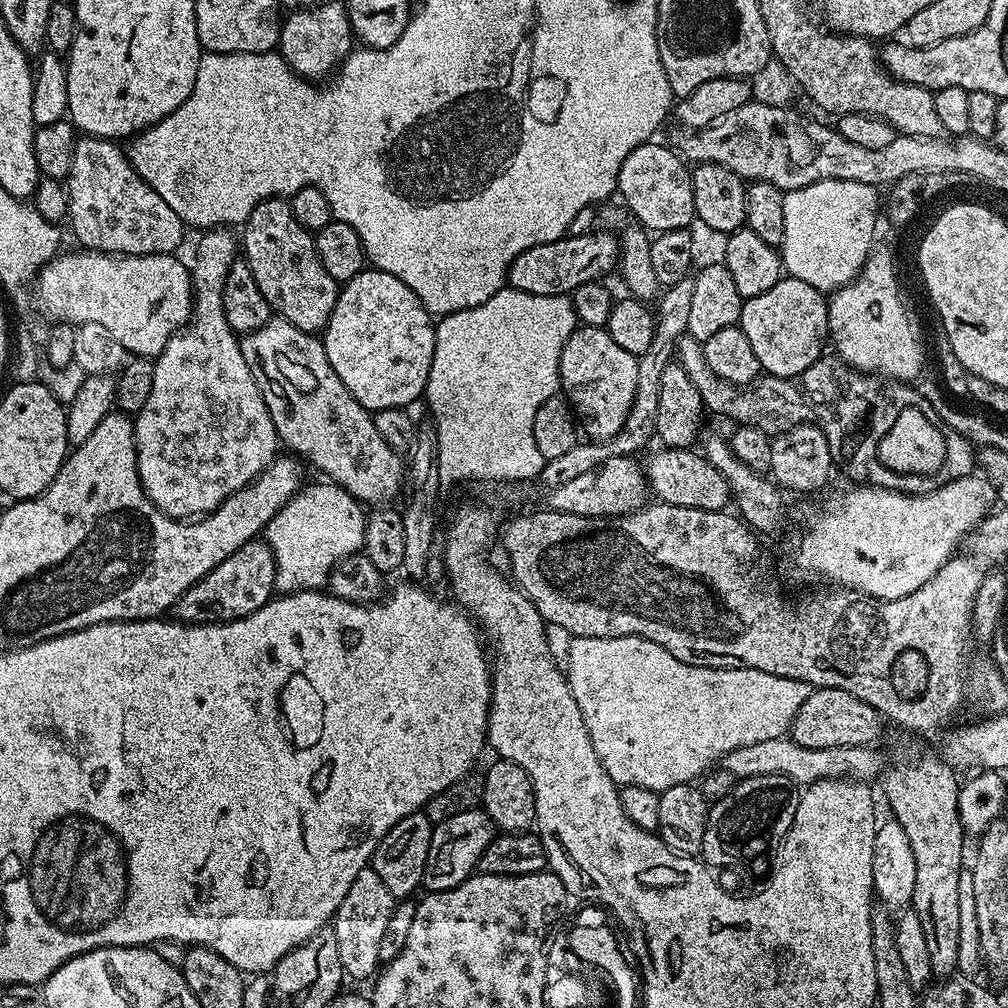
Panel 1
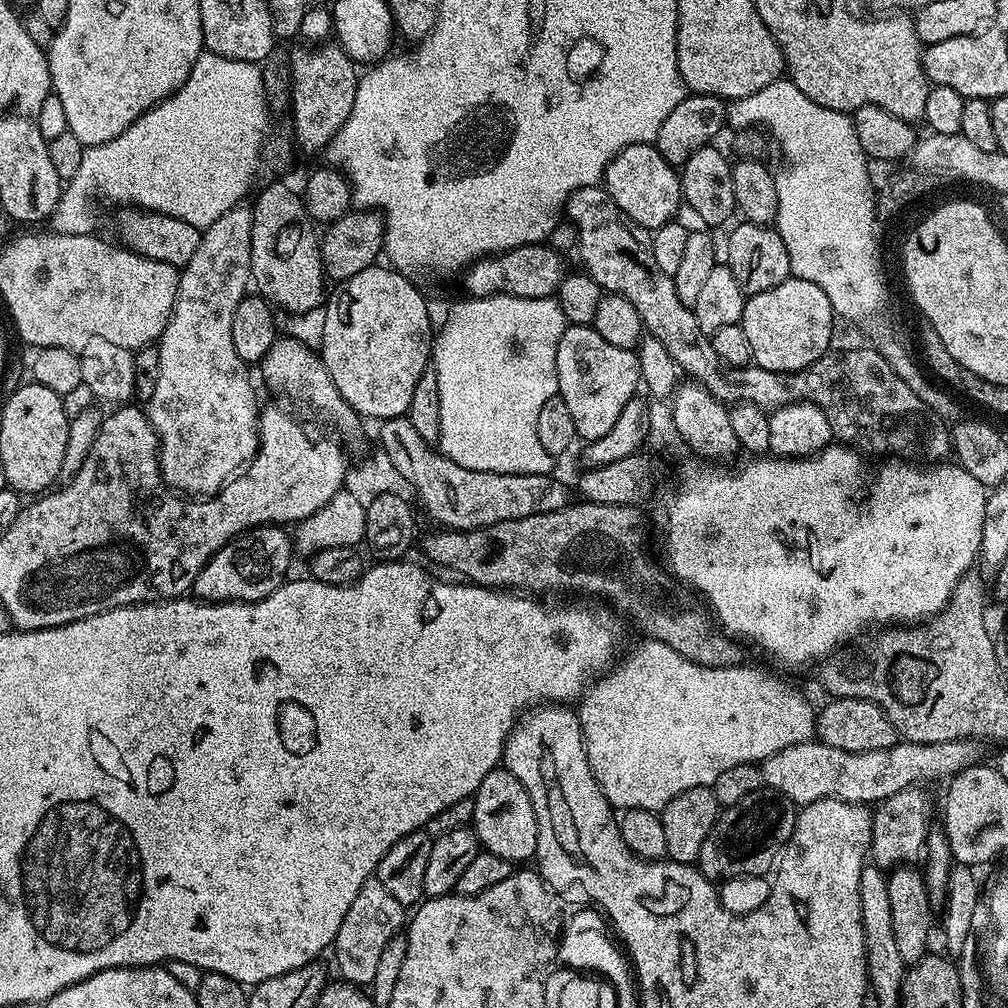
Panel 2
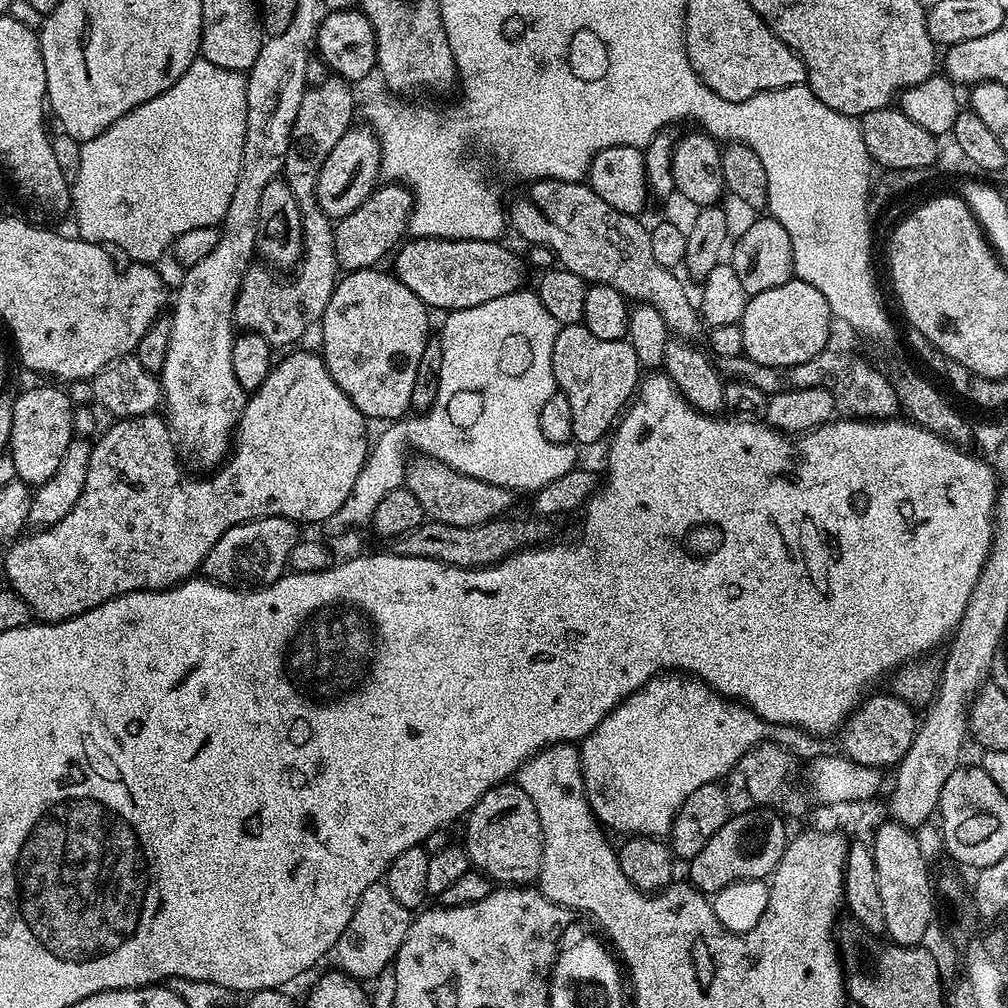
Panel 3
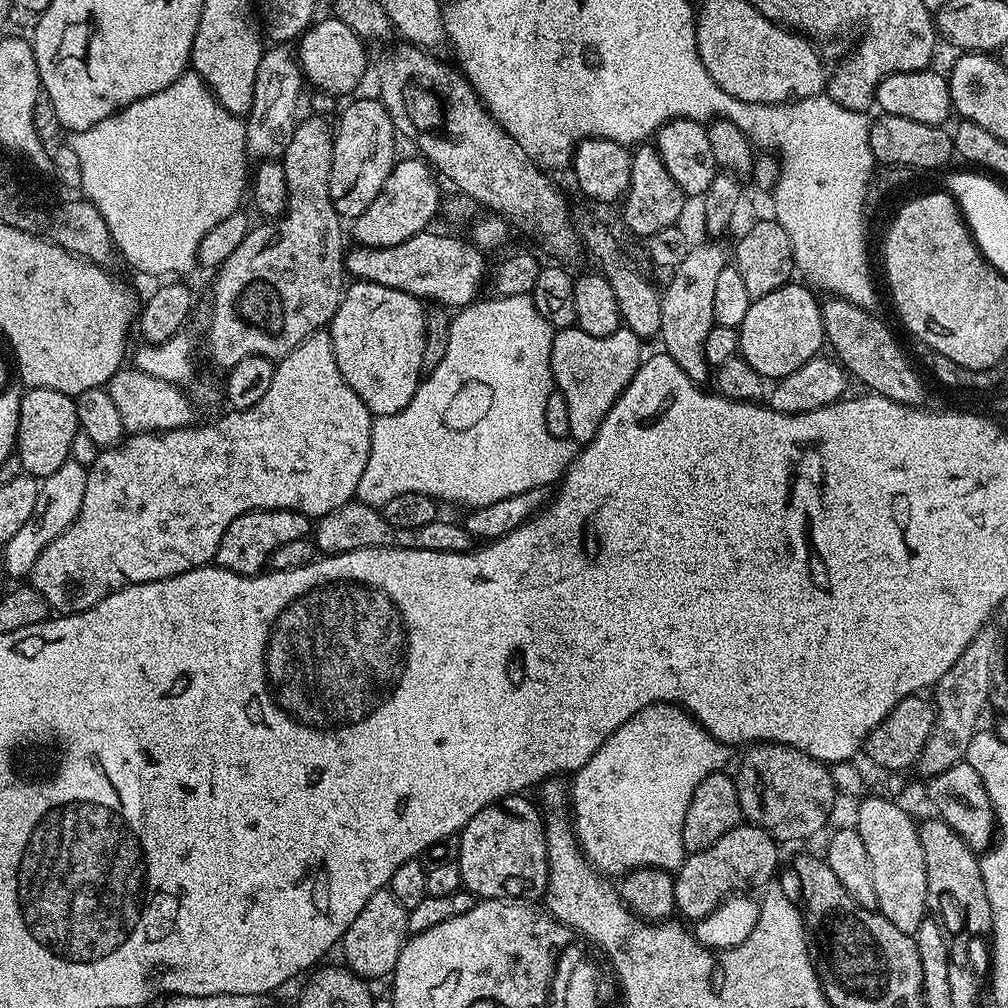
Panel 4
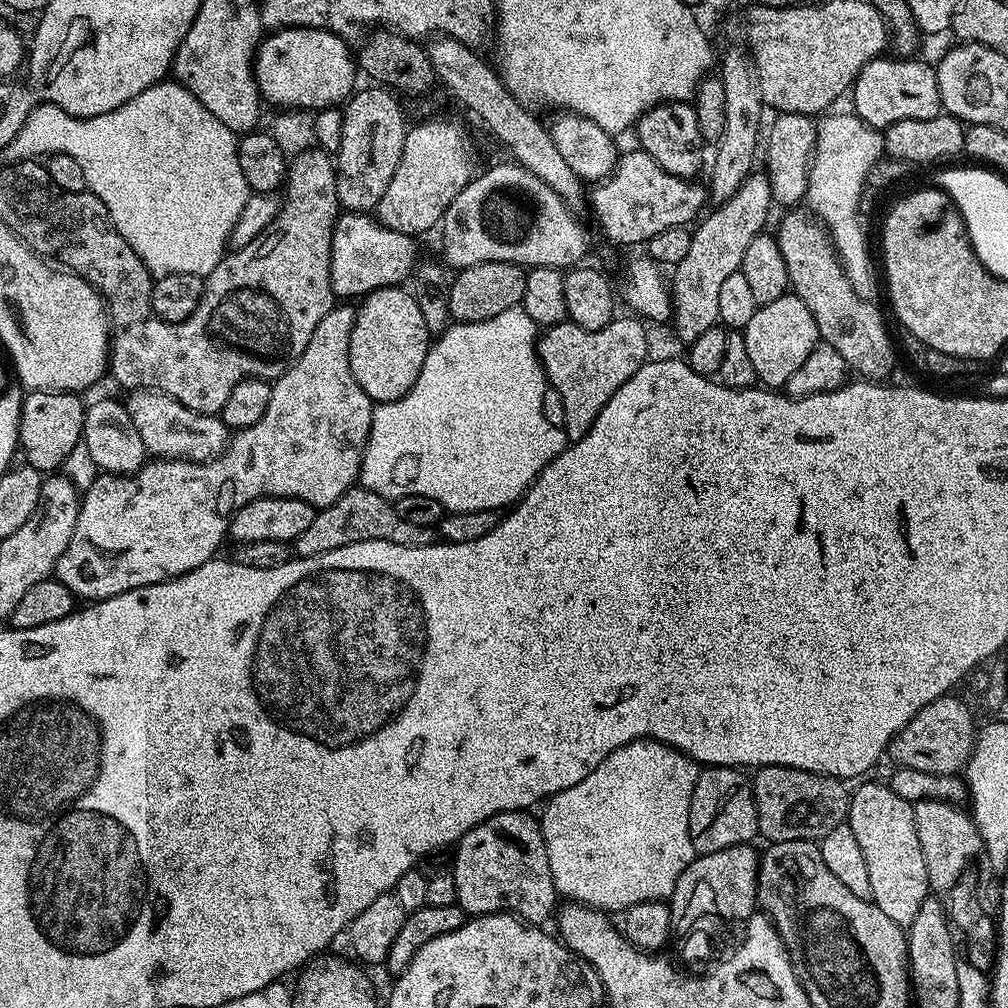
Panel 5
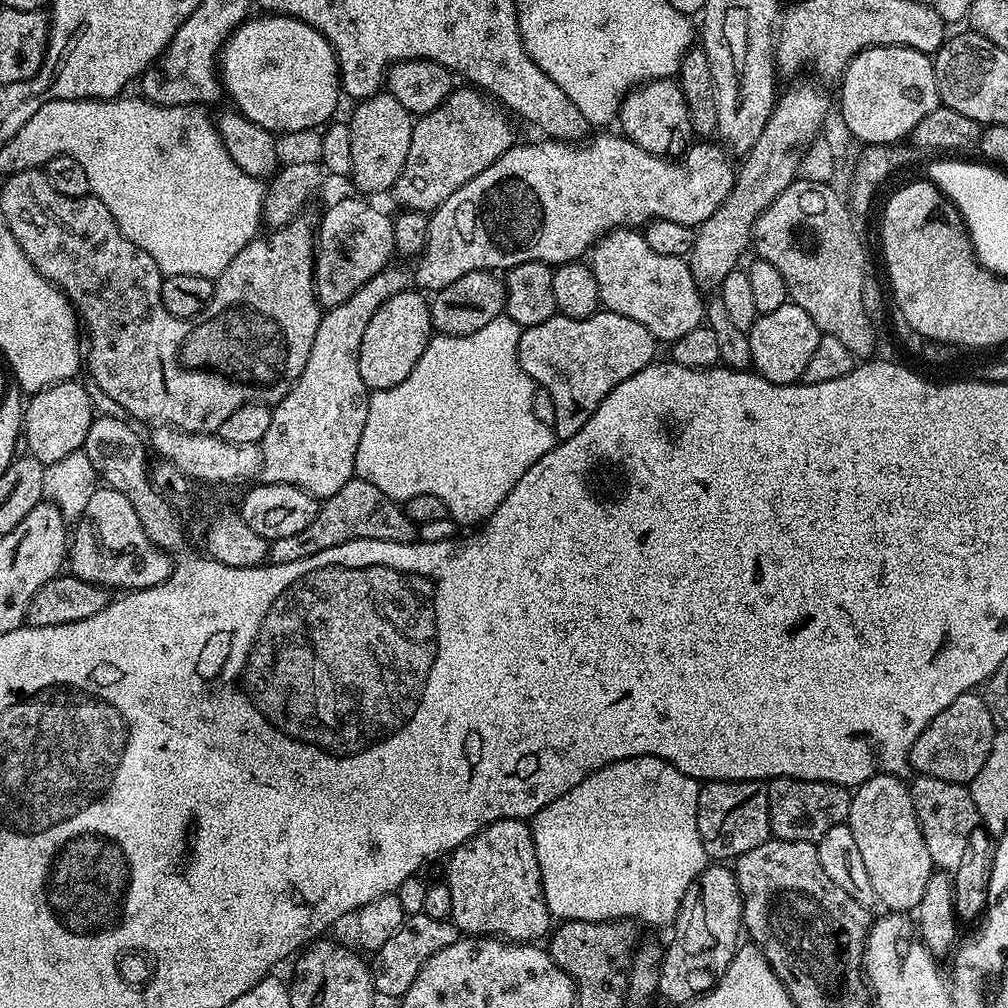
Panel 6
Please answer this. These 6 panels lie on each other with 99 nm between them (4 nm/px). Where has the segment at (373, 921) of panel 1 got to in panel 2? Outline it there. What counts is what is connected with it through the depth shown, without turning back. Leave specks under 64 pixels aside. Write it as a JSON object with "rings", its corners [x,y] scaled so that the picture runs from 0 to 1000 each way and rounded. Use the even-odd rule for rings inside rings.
{"rings":[[[366,871],[355,883],[347,903],[343,903],[343,911],[339,911],[339,919],[335,919],[331,945],[333,944],[333,960],[338,969],[346,976],[354,978],[368,977],[375,953],[379,951],[379,942],[383,942],[383,935],[387,931],[398,928],[403,917],[403,901],[395,895],[395,891],[387,888],[387,883],[379,879],[379,875]]]}

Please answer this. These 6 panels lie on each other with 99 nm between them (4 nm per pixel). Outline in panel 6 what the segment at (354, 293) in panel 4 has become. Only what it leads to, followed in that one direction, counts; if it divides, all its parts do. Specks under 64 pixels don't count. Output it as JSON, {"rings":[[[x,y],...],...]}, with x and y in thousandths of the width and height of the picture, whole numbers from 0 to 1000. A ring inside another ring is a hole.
{"rings":[[[402,288],[391,292],[367,315],[367,323],[363,323],[363,331],[359,331],[359,343],[355,351],[355,367],[359,367],[359,379],[365,386],[386,385],[395,383],[411,367],[415,355],[423,347],[425,338],[431,332],[429,324],[429,308],[424,297],[420,298],[418,291],[413,288]]]}

